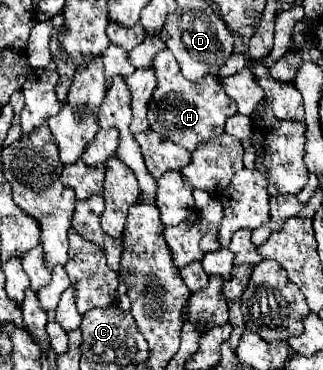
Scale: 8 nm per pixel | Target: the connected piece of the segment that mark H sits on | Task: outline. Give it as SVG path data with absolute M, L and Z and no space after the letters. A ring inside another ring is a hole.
M169 50L157 52L157 58L153 58L153 70L157 74L159 86L149 102L151 130L167 136L189 152L193 152L201 142L223 134L225 120L237 114L237 104L225 94L216 77L208 76L201 82L189 82L181 74L177 60L173 58L173 54L169 54Z

